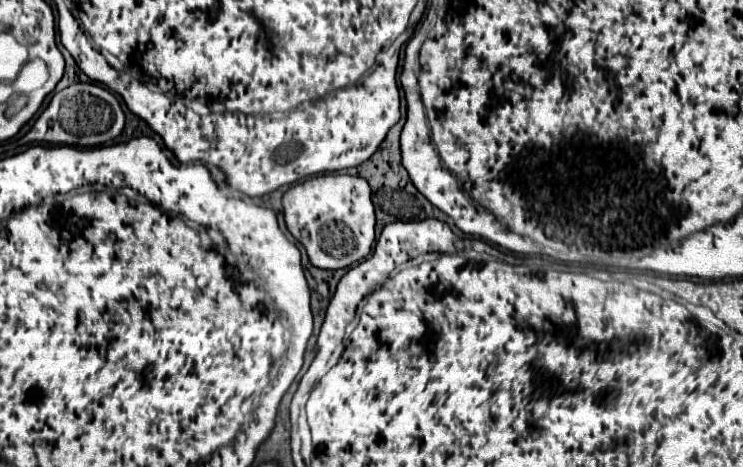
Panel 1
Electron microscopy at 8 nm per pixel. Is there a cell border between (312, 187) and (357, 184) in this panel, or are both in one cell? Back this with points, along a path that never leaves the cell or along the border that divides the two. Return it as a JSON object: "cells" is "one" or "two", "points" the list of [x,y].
{"cells":"one","points":[[352,180]]}

